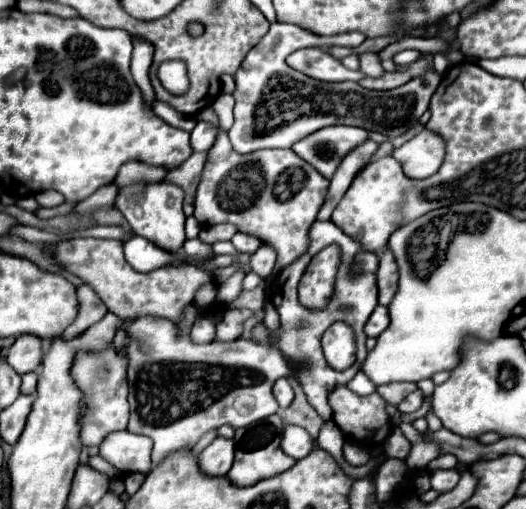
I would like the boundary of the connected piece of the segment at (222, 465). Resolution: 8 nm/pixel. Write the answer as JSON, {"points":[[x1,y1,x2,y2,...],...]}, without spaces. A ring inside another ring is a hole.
{"points":[[216,438,200,456,198,466,206,476,224,476,232,468,234,460,234,442]]}

